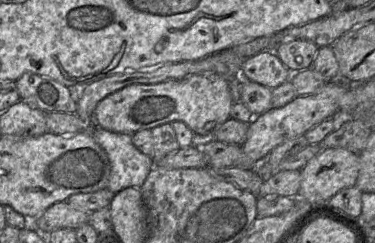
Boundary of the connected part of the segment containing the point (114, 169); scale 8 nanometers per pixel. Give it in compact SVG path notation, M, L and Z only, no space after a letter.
M93 124L89 125L88 131L106 152L110 162L107 189L116 194L126 188L140 188L155 162L133 145L132 134L107 131Z

